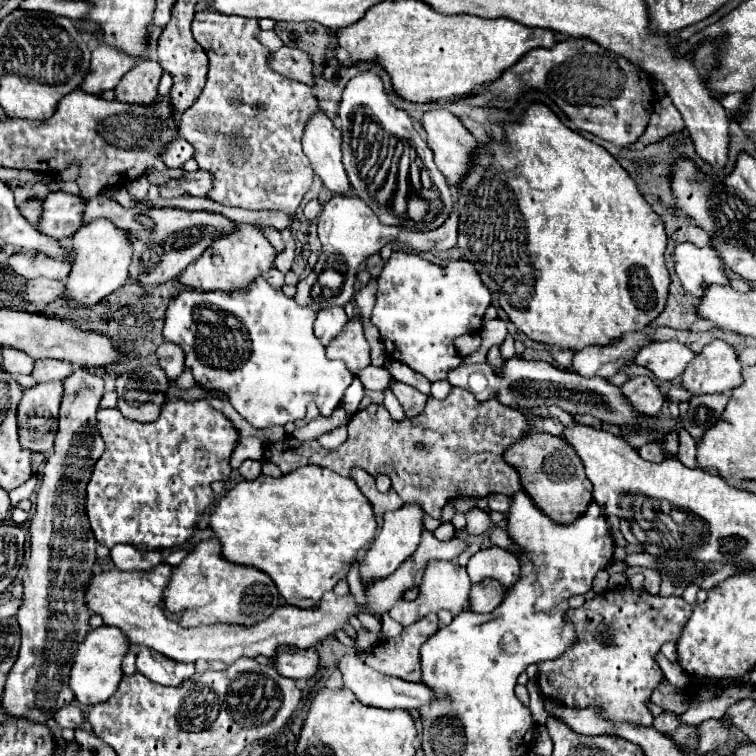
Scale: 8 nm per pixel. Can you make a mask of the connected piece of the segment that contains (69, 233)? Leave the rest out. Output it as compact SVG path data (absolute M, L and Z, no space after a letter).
M50 192L44 200L44 212L38 230L60 240L68 242L82 228L86 200L68 192Z

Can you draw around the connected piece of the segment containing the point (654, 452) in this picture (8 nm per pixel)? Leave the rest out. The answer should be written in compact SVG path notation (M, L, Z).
M646 444L638 452L648 462L662 462L662 460L666 460L666 456L664 456L664 452L662 452L662 448L658 444Z

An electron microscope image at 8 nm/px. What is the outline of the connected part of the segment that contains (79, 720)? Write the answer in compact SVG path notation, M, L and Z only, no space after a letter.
M76 704L62 708L60 712L56 712L54 718L62 728L70 728L70 730L78 730L84 724L84 712Z

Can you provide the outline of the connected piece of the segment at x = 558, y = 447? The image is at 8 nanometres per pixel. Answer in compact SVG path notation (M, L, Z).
M546 432L526 434L504 452L504 460L518 470L524 492L532 496L536 506L554 522L574 522L592 502L592 482L584 474L584 464L580 464L580 456L576 456L576 450L560 436L552 436Z

